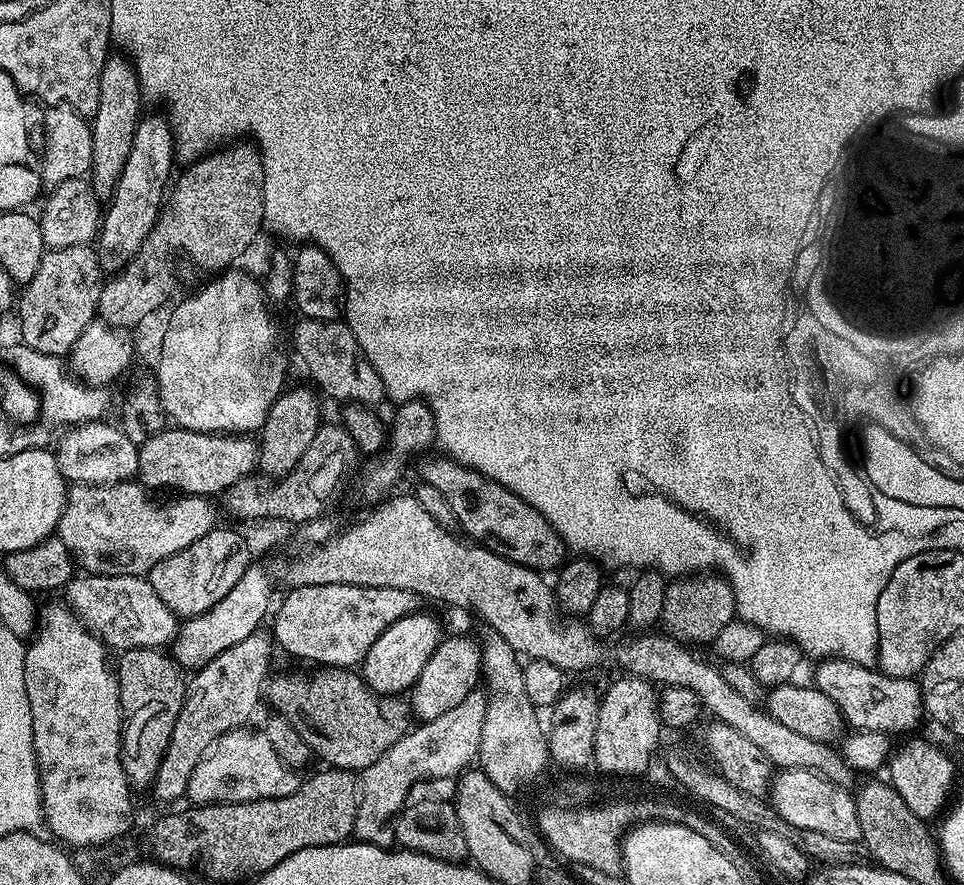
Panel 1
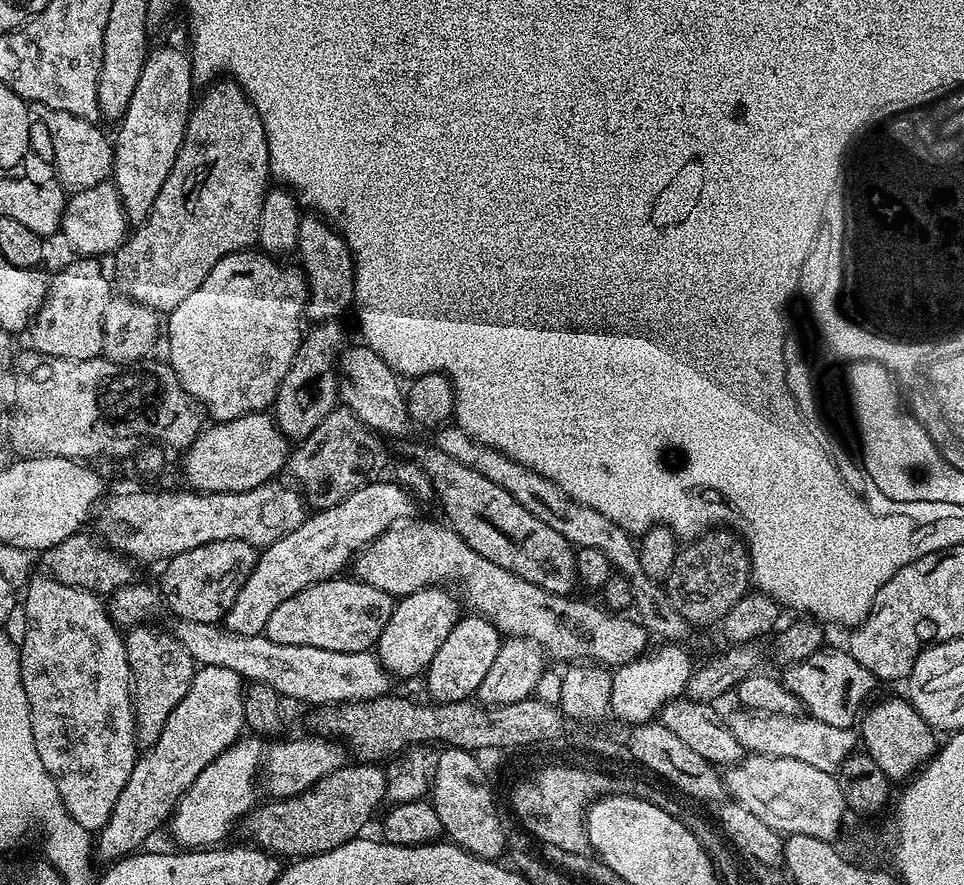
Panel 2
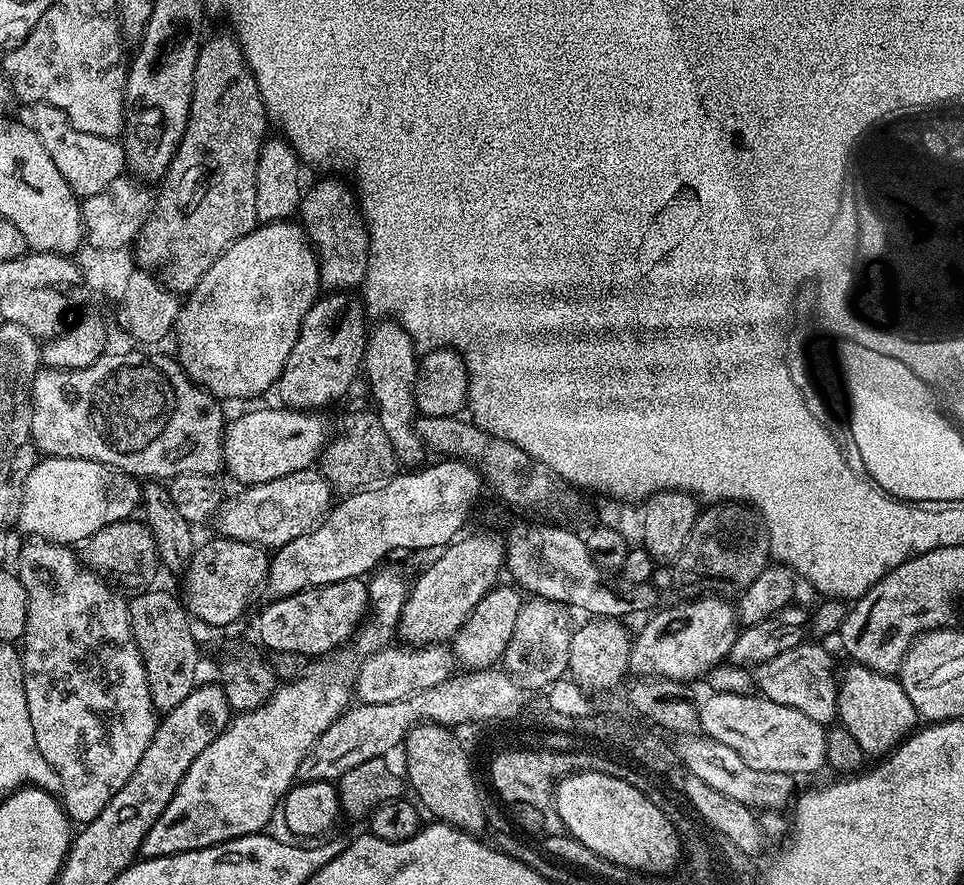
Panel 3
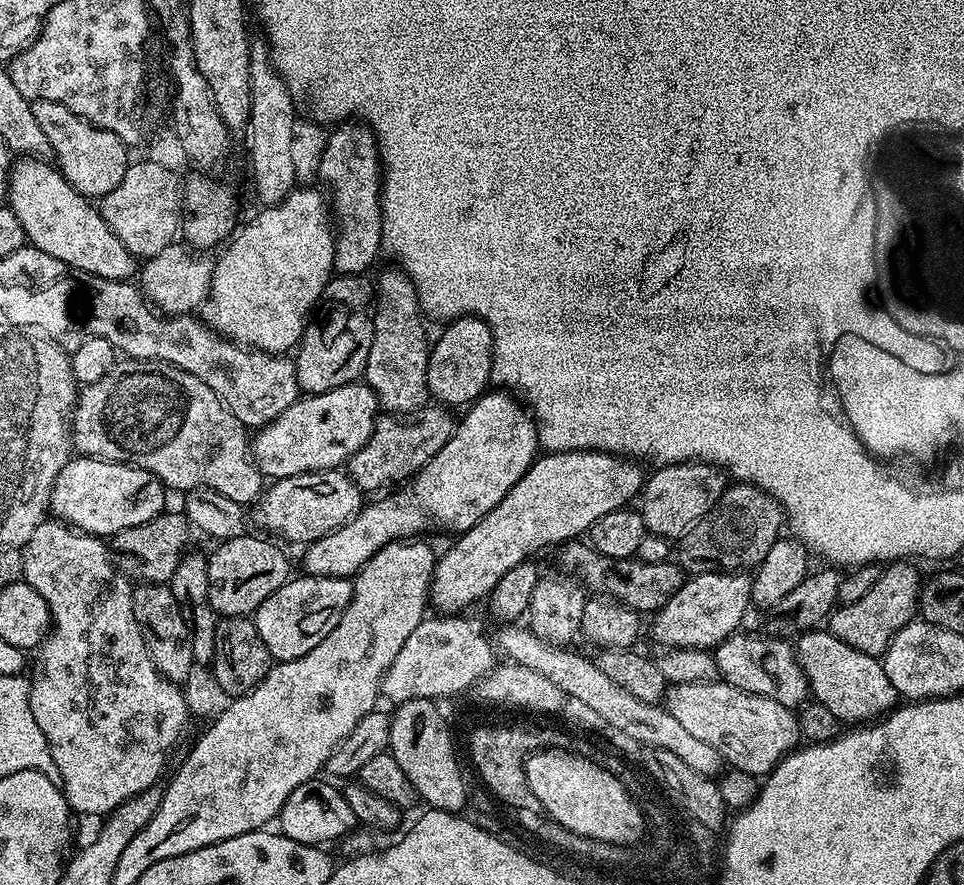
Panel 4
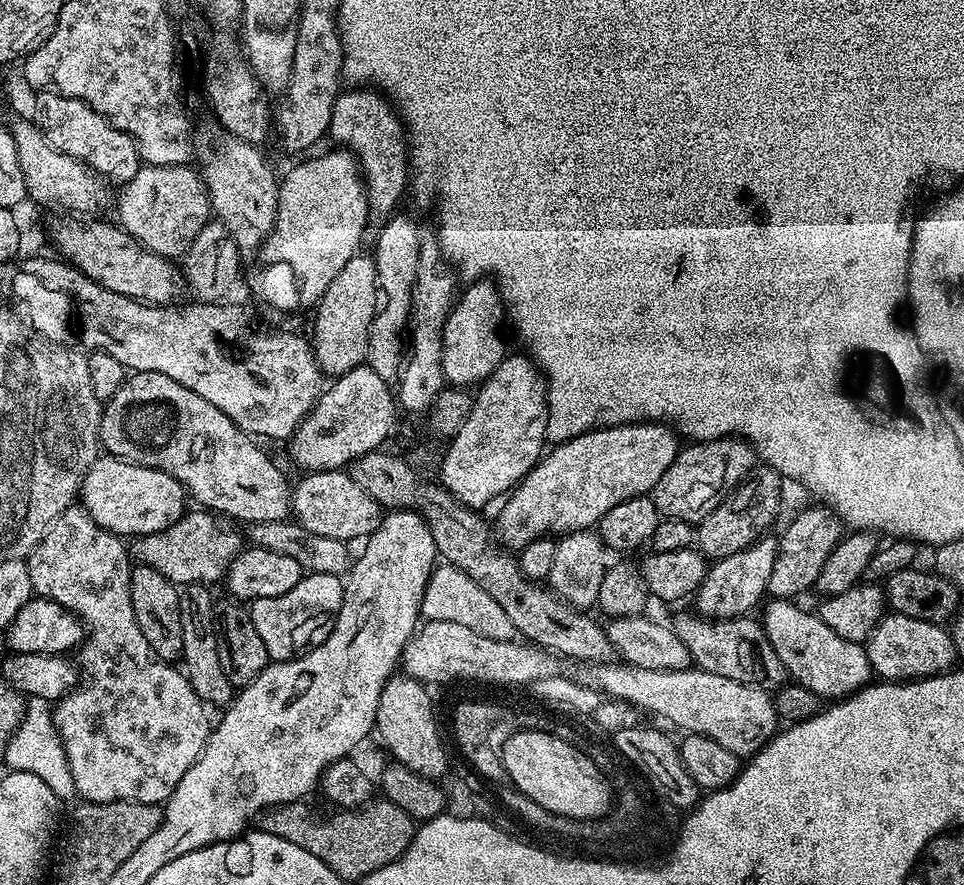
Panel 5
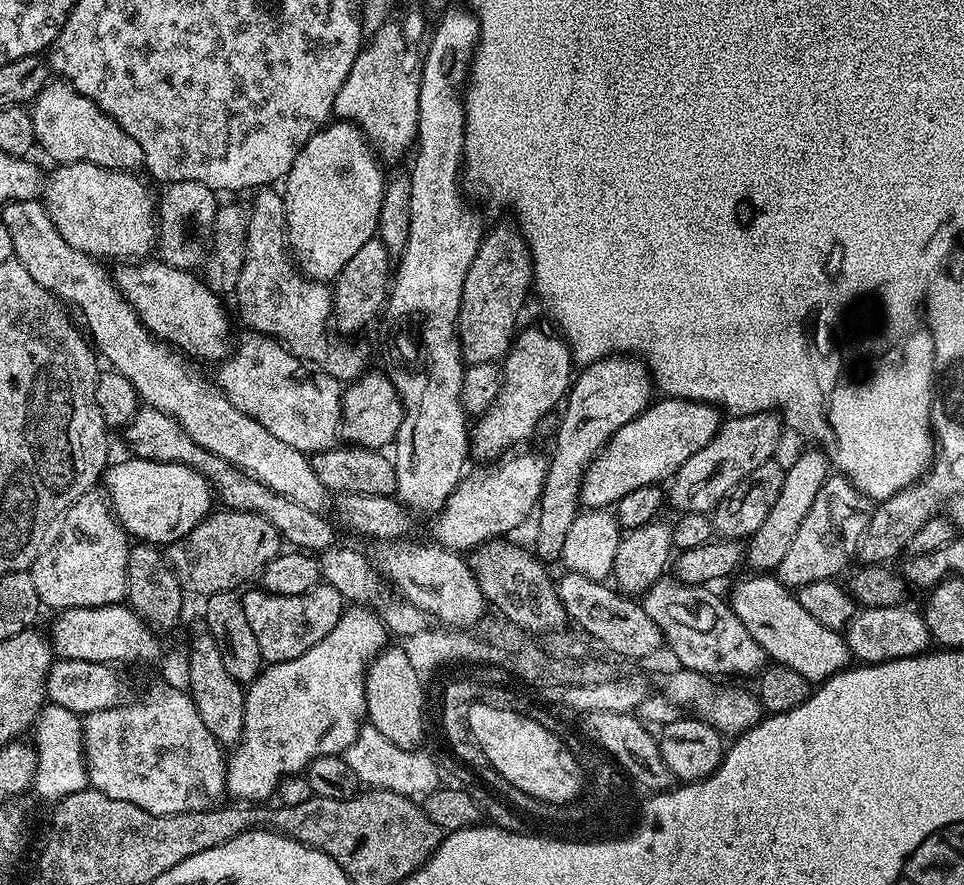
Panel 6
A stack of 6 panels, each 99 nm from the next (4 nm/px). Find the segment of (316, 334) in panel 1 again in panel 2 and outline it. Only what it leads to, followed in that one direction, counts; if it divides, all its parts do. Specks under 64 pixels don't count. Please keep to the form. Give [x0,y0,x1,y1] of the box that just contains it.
[338,344,412,438]

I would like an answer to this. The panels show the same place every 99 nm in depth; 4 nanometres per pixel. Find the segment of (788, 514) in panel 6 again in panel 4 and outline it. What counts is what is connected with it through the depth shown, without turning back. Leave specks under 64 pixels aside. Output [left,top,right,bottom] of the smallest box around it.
[652,572,752,650]

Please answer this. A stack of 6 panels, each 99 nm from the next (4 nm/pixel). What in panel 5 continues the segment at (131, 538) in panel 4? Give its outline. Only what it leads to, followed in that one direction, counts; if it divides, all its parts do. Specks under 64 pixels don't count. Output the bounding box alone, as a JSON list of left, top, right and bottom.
[130,510,242,586]

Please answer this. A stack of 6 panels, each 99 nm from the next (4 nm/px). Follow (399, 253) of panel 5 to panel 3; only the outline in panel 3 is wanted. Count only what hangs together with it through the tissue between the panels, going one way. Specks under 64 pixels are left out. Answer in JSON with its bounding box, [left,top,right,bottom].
[364,320,428,470]

